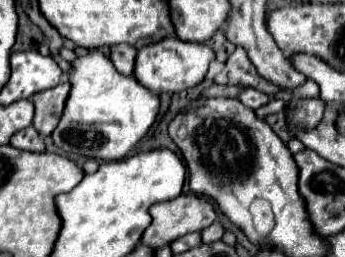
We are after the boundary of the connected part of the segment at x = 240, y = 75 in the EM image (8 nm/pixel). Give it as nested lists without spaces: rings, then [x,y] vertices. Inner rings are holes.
[[[236,47],[234,53],[226,59],[224,69],[214,77],[214,83],[254,87],[258,91],[268,93],[270,97],[282,91],[282,87],[278,87],[278,85],[274,85],[274,83],[270,83],[258,75],[256,67],[246,59],[246,51],[242,51],[242,47]]]

